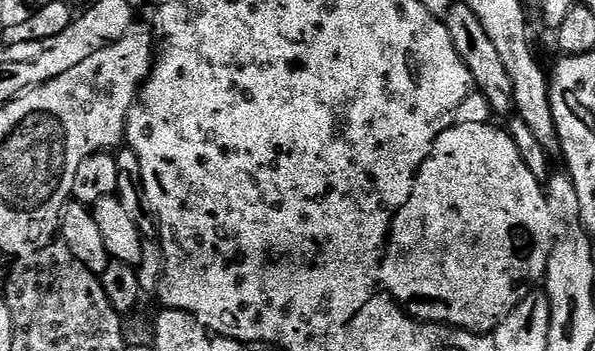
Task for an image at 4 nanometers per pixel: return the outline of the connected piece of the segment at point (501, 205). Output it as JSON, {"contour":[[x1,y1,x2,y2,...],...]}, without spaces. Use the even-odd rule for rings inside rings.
{"contour":[[456,123,435,140,435,146,415,178,410,199,395,215,389,244,379,266,379,281,382,288,384,285,388,289,390,299,402,306,407,316,424,323,446,323,456,329,487,335,522,303,523,298,538,286,535,285,538,281,540,284,544,280,556,232,557,226,551,219,544,186,533,175,533,171,525,167,525,159,521,159,521,151,517,151,517,143,513,143,510,132,506,128,498,129,495,123]]}

